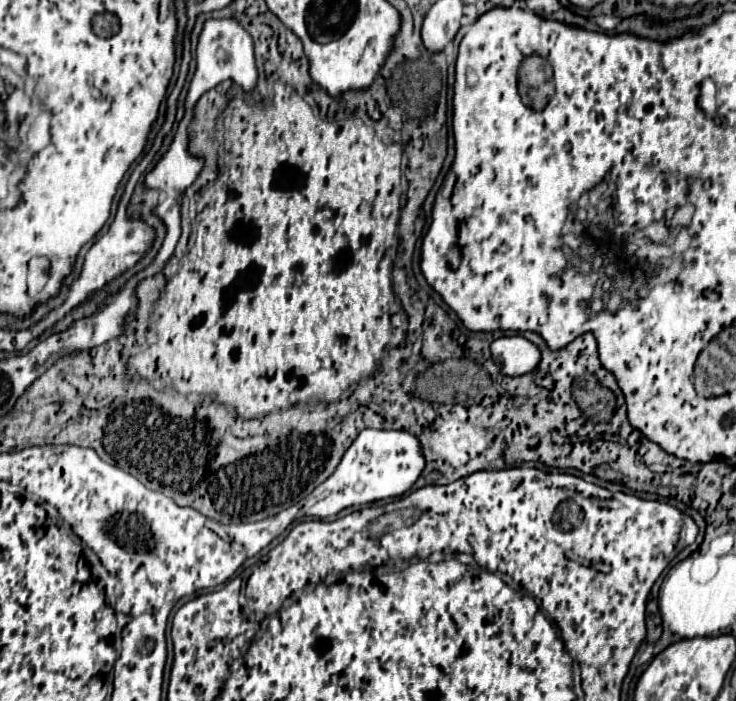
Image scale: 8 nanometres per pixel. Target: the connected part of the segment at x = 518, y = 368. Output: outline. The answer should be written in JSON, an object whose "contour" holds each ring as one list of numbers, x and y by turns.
{"contour":[[520,335,500,337,492,341,490,351,492,351,492,359,500,365,502,373,510,377,530,373,540,363,538,347]]}

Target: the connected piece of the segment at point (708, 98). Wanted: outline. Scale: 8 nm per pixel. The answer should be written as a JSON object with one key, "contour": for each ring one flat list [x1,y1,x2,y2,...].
{"contour":[[711,78,703,80,698,86,698,103,701,110,711,116,717,114,716,84]]}

